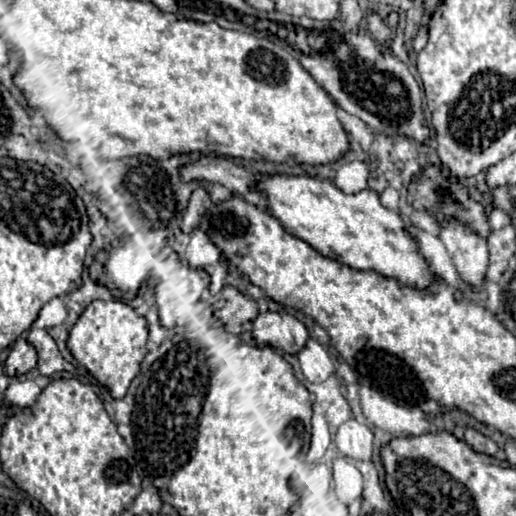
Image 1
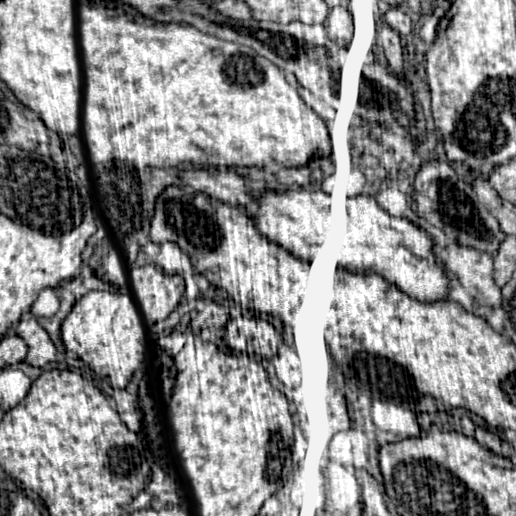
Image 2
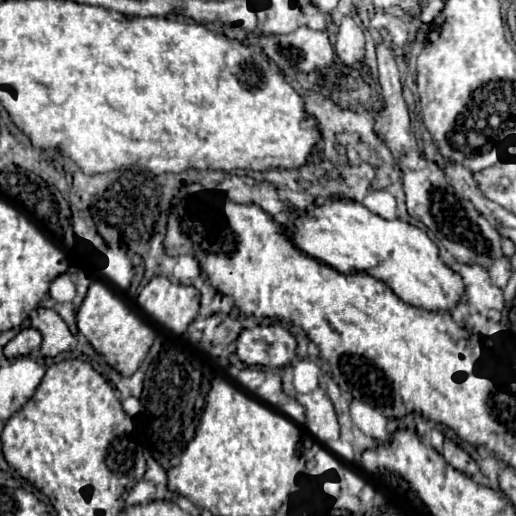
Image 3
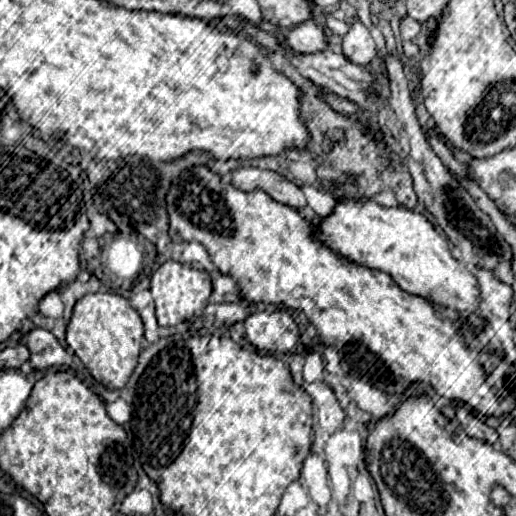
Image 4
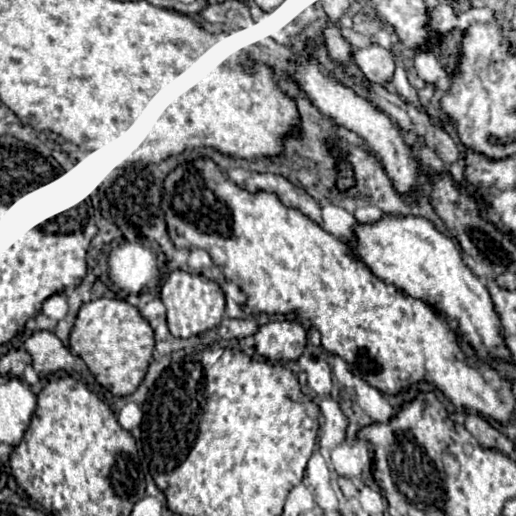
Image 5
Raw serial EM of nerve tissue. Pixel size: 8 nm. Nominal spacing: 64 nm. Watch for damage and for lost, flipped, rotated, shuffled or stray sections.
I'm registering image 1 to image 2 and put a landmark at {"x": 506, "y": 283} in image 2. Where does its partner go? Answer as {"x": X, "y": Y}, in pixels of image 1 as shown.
{"x": 502, "y": 277}

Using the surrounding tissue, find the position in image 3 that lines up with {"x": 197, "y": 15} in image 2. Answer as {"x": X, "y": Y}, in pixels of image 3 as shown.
{"x": 215, "y": 19}

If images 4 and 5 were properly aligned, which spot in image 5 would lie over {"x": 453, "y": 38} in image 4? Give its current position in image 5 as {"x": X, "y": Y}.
{"x": 473, "y": 57}

